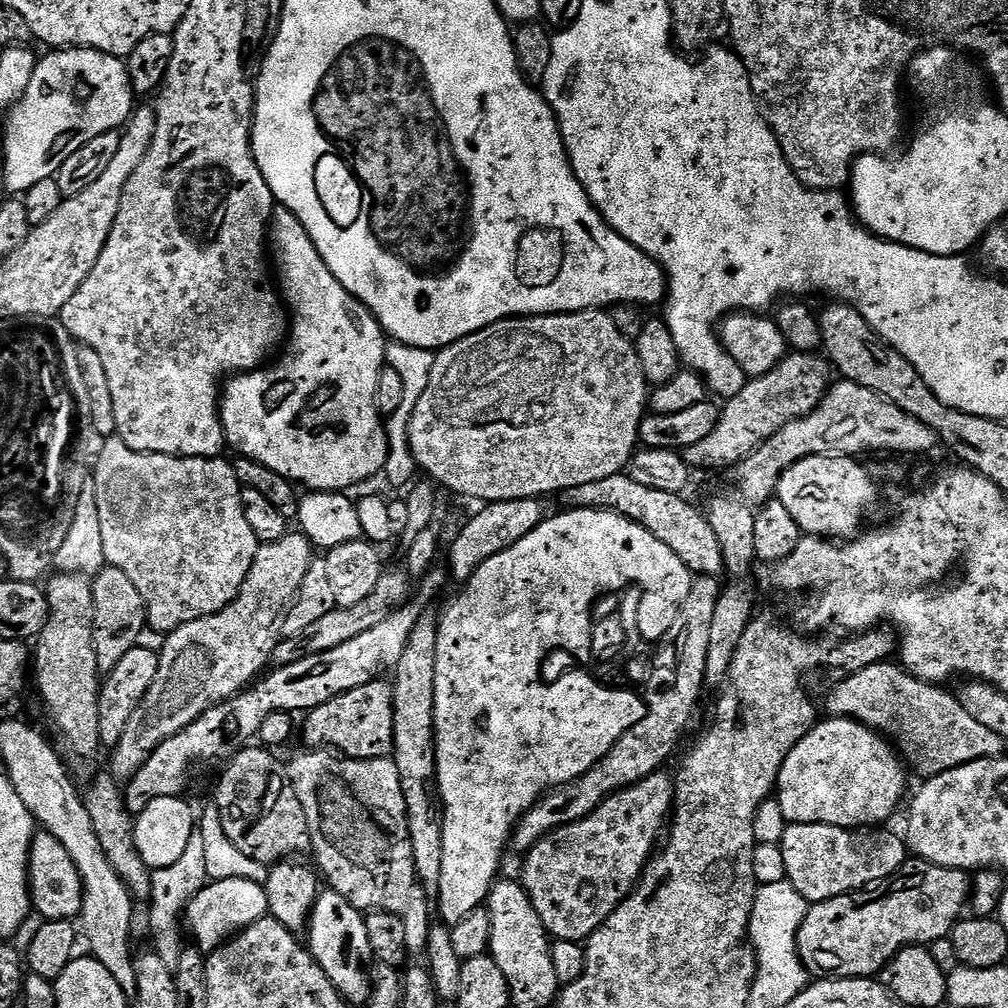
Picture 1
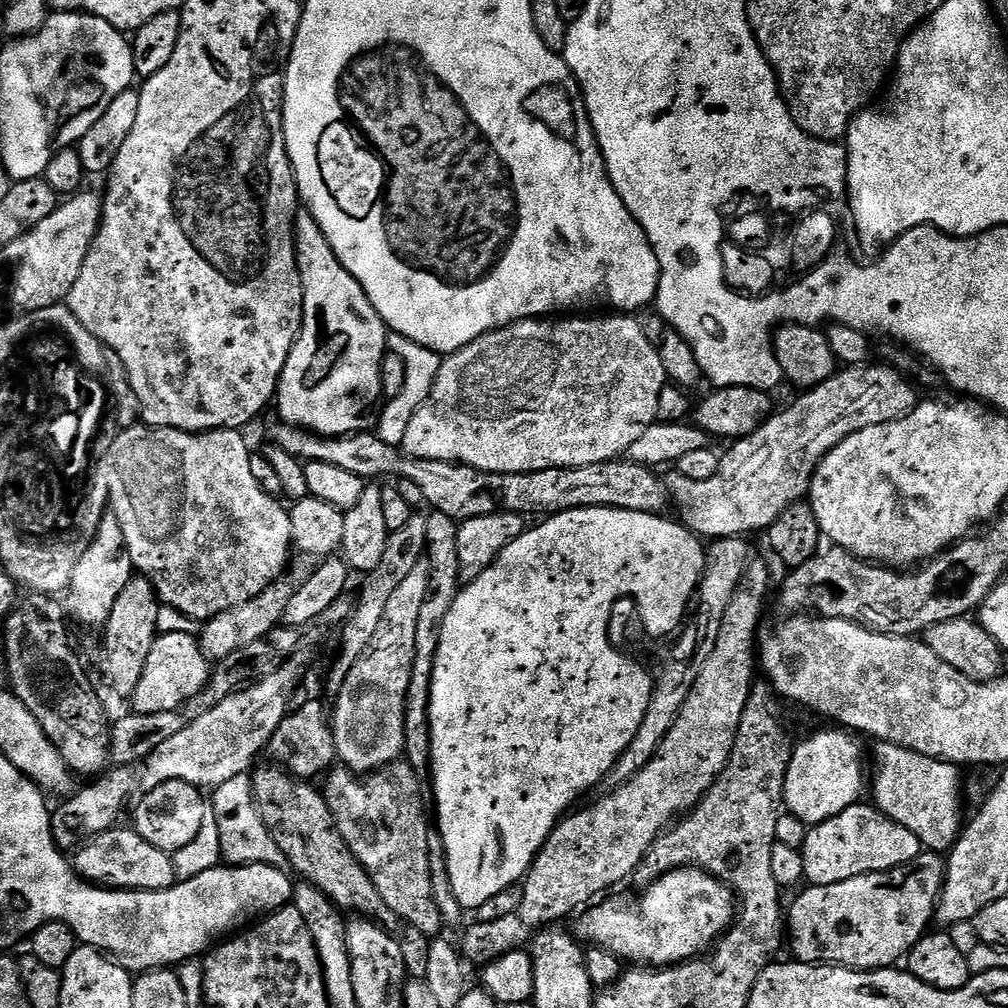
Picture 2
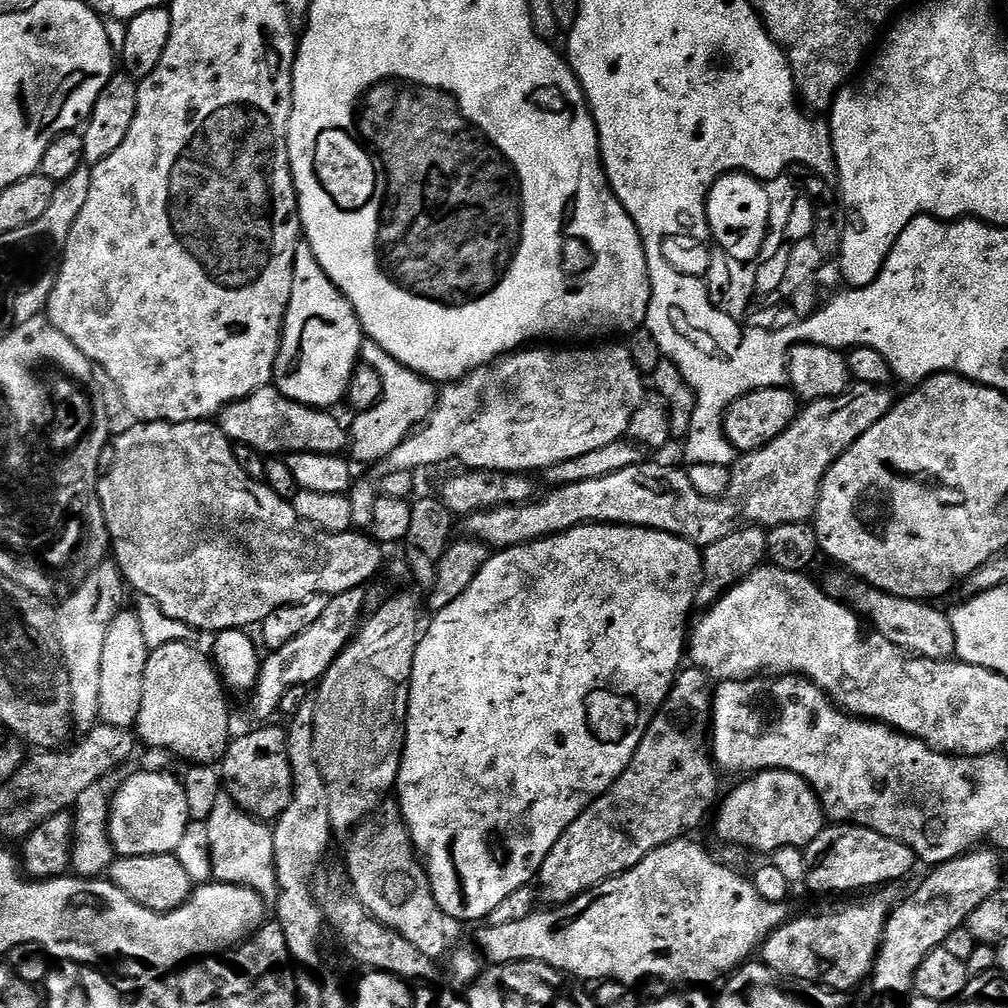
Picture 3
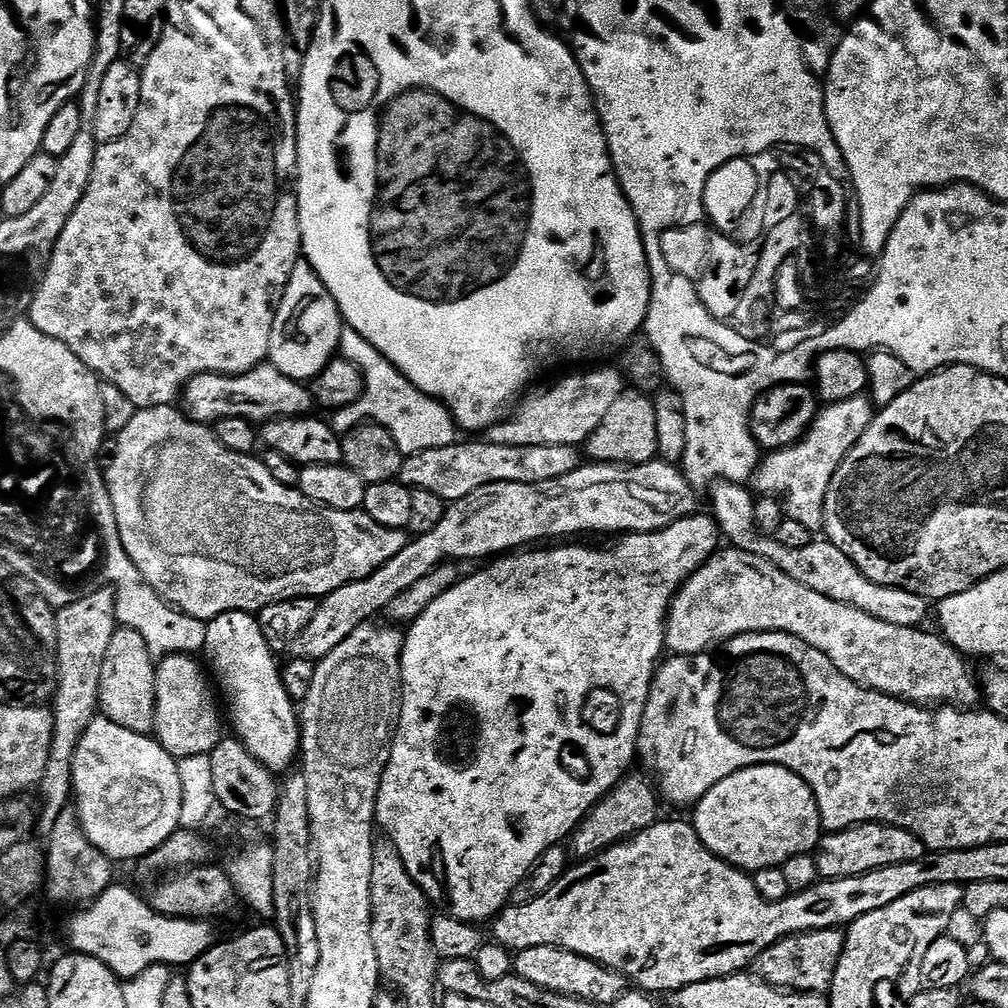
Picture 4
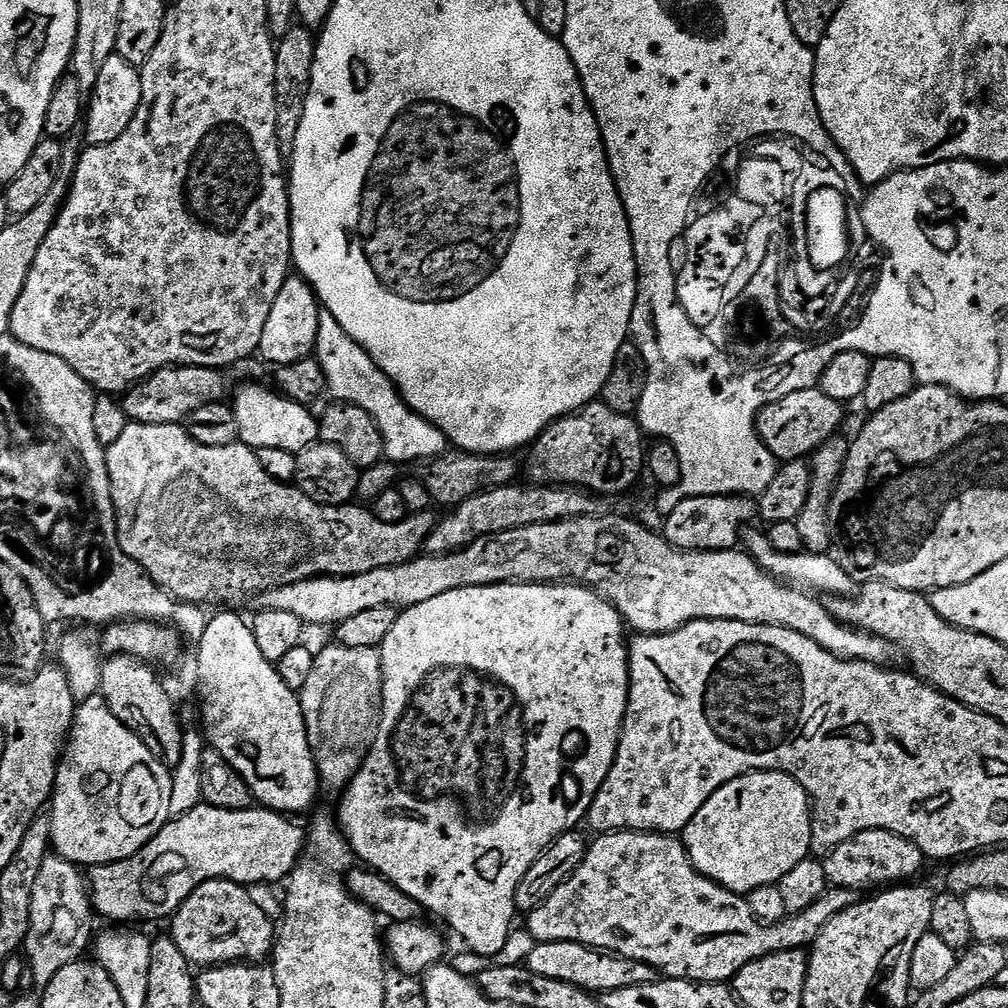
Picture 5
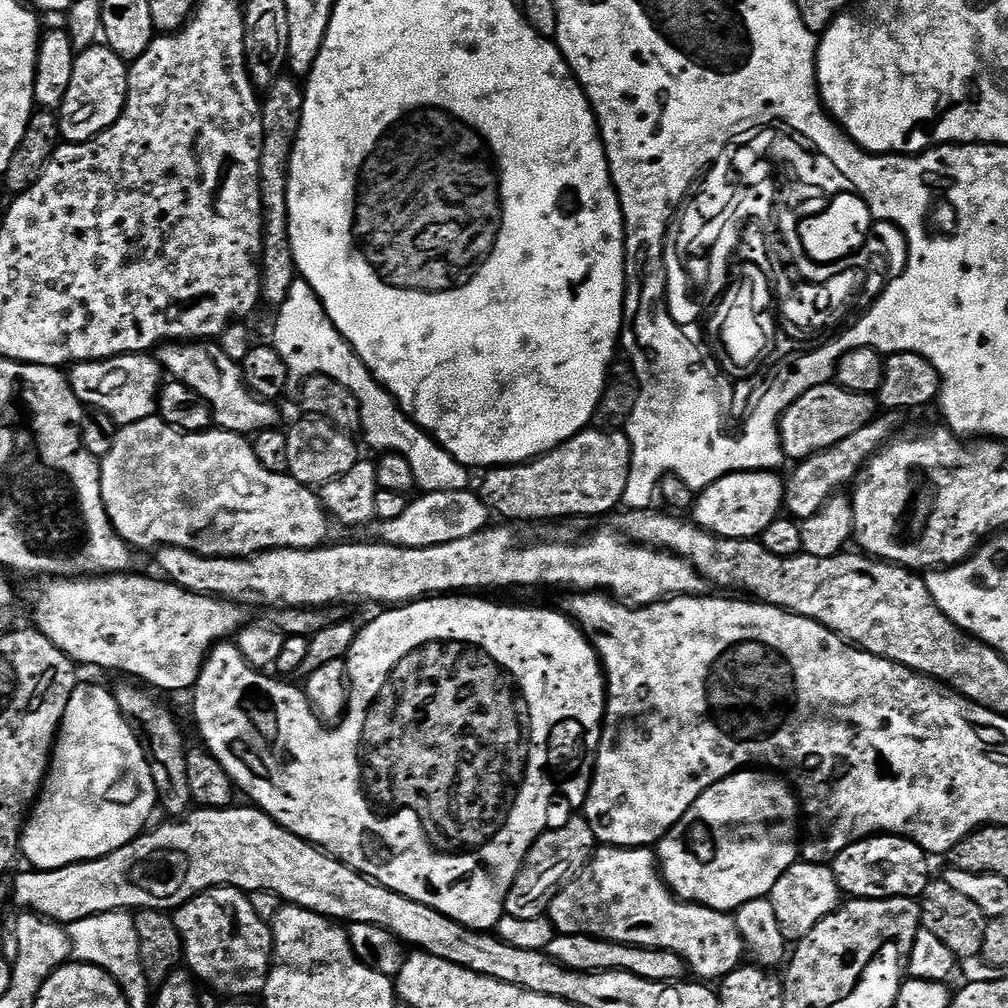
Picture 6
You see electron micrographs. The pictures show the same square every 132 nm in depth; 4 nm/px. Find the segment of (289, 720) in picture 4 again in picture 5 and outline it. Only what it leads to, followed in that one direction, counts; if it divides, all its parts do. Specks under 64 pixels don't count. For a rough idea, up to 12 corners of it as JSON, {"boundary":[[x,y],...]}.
{"boundary":[[252,625],[195,649],[207,743],[253,797],[304,812],[322,781],[297,693]]}

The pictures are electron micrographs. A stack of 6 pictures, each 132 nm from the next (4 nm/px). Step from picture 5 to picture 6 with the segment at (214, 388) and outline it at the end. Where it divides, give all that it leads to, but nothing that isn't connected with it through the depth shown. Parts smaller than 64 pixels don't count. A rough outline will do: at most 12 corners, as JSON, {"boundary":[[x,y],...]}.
{"boundary":[[131,352],[71,365],[81,404],[117,426],[157,415],[162,369]]}

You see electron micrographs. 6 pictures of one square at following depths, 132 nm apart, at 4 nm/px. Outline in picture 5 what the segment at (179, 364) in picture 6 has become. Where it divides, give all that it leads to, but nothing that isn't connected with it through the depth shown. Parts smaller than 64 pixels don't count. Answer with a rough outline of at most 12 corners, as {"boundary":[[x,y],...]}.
{"boundary":[[260,382],[230,400],[239,443],[298,453],[320,440],[309,405]]}

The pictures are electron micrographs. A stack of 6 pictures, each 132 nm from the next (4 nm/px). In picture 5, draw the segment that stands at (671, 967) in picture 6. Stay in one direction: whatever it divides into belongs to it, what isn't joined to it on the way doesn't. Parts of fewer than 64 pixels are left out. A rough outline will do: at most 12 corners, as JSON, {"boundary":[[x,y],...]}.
{"boundary":[[537,942],[526,967],[593,994],[652,984],[649,964],[578,942]]}

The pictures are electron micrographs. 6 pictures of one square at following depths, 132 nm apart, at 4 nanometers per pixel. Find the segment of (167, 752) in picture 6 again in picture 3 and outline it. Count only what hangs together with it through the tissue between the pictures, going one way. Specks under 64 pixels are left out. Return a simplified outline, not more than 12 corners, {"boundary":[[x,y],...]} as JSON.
{"boundary":[[121,610],[102,649],[103,723],[139,721],[150,646]]}

